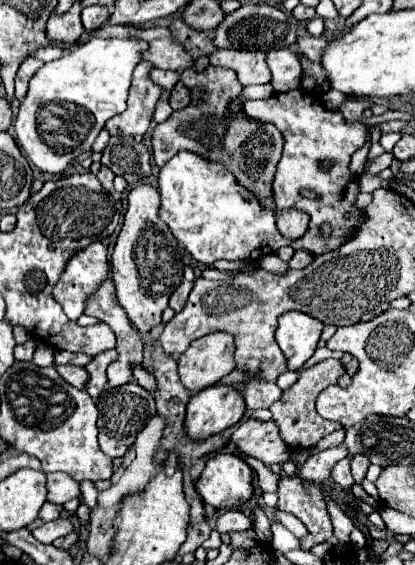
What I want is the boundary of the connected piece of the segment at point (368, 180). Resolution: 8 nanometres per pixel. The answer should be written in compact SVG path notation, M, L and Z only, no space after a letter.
M365 171L359 177L359 187L361 187L361 191L367 191L367 193L371 193L371 189L377 189L381 183L383 183L383 179L379 175L371 175Z

